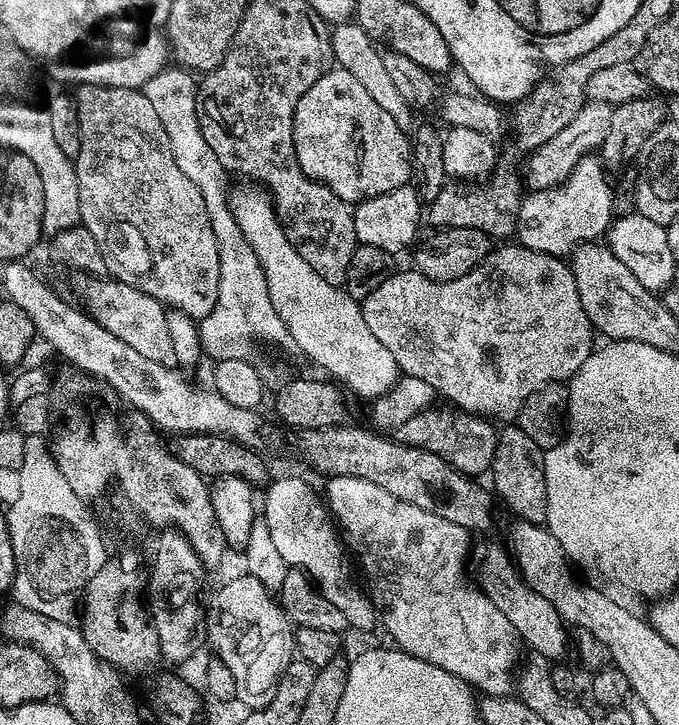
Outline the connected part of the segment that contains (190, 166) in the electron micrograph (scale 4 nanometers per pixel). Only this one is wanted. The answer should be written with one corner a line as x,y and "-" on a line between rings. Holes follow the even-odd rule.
174,66
163,70
154,78
150,78
150,82
146,82
142,90
146,94
146,98
150,98
158,119
162,121
162,126
166,129
166,134
170,138
170,150
174,150
174,158
178,162
179,169
182,170
182,174
186,174
186,178
190,178
190,182
194,182
194,186
198,186
198,194
202,194
202,202
206,202
206,214
210,214
214,238
218,242
218,254
220,256
223,254
224,244
244,244
246,238
228,205
229,173
224,171
222,162
218,162
218,154
214,154
214,150
210,150
210,142
206,142
206,138
202,138
197,100
197,77
183,66
-
167,80
172,80
172,96
168,93
167,86
164,85
-
175,112
188,112
188,116
172,117

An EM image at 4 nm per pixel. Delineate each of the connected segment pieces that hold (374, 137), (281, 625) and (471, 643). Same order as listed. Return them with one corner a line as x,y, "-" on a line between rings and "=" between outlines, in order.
328,69
298,102
294,110
294,150
298,166
311,180
325,184
353,206
390,190
398,190
413,179
412,144
404,132
370,98
370,94
346,70
=
247,574
226,581
217,590
216,601
210,604
210,608
211,611
206,616
207,643
212,643
215,655
233,672
234,681
237,683
237,701
244,703
245,709
258,709
265,697
274,692
280,676
294,659
294,625
284,615
284,610
274,599
273,593
258,578
=
334,476
327,481
326,507
347,547
356,551
364,576
368,579
366,591
377,610
379,623
392,635
391,643
401,652
414,658
422,658
471,684
484,696
512,696
514,677
521,663
520,635
510,624
510,618
498,610
491,598
464,573
464,559
469,559
470,533
467,528
446,522
436,512
422,510
422,506
410,506
402,498
366,482
366,478

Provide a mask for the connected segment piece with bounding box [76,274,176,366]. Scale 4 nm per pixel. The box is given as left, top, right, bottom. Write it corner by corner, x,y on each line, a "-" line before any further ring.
92,274
83,275
76,288
80,291
79,303
83,311
102,326
106,326
106,330
110,330
114,338
122,338
122,342
138,350
138,354
142,354
150,362
175,365
174,348
166,328
166,308
160,301
150,298
150,294
134,286
126,286
120,280
97,278

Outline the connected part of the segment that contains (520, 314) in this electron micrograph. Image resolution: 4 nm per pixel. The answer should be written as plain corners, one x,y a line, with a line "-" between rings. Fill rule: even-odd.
519,242
508,243
512,244
497,247
483,264
450,282
431,280
415,270
397,270
362,301
370,334
394,354
394,362
403,375
422,378
422,382
436,391
437,397
445,396
449,405
463,413
487,416
493,422
515,421
530,394
547,384
571,380
578,366
594,350
594,329
590,318
586,318
586,310
582,310
582,298
578,298
571,267
559,256
531,252
-
483,339
492,340
493,349
484,352
-
464,364
468,368
492,368
500,364
500,372
464,372

